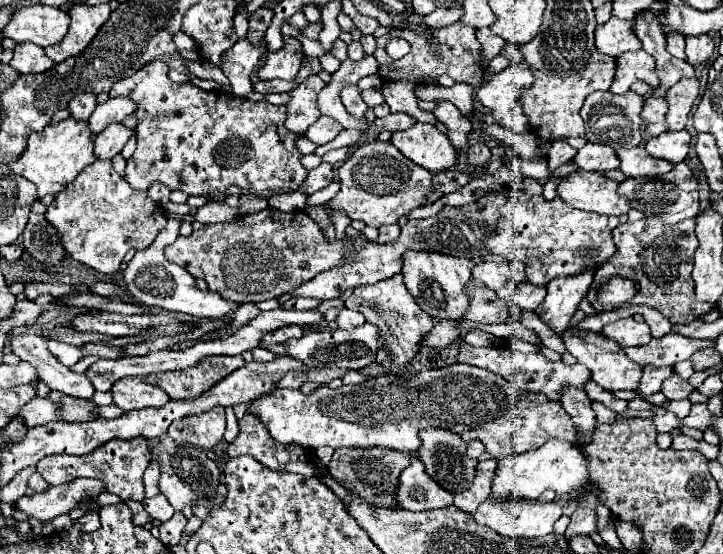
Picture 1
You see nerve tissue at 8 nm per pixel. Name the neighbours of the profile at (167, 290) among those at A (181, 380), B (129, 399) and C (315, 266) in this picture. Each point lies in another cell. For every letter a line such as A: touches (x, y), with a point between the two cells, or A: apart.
A: apart
B: apart
C: touches (177, 264)

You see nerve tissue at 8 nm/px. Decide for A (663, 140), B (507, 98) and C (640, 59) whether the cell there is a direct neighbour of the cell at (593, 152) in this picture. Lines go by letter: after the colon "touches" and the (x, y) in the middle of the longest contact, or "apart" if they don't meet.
A: apart
B: apart
C: apart

